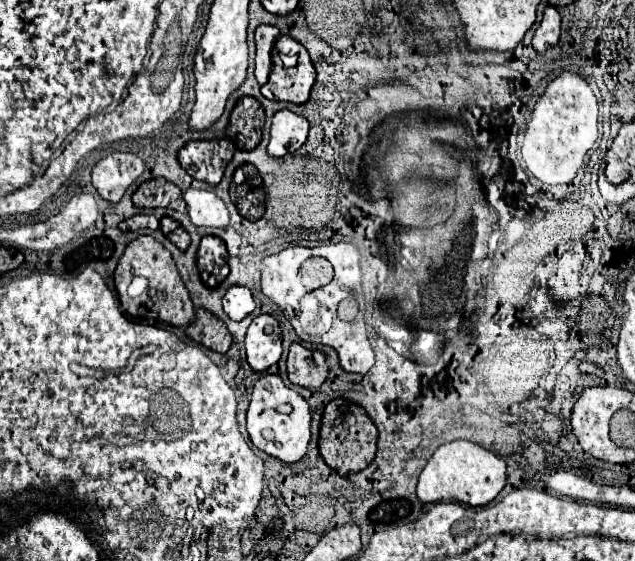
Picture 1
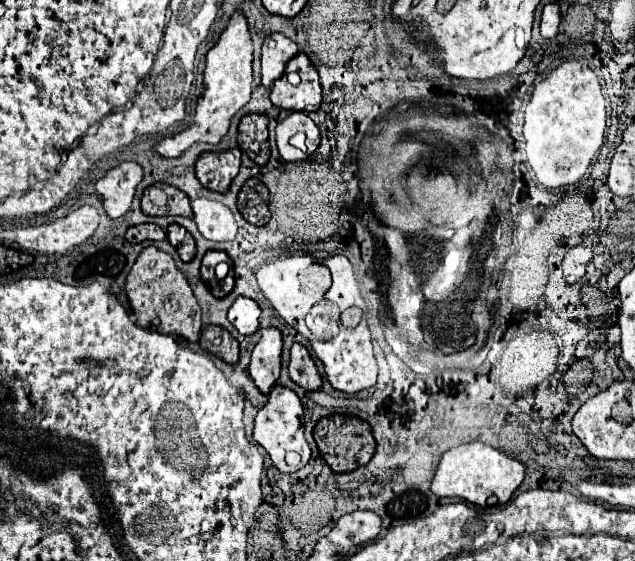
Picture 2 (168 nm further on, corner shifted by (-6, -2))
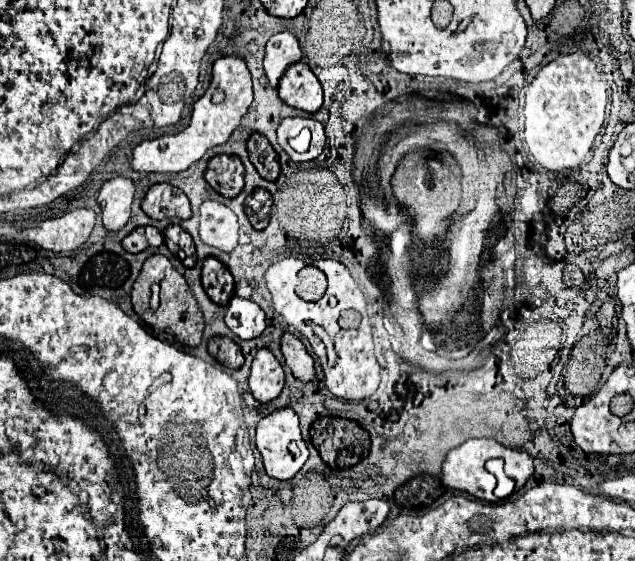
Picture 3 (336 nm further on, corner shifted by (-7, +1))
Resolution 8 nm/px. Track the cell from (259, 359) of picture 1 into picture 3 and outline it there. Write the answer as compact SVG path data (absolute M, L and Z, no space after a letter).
M268 348L258 350L252 362L252 372L250 372L252 396L258 402L266 404L278 398L282 388L284 388L284 368L280 366L280 362L274 358L274 354Z

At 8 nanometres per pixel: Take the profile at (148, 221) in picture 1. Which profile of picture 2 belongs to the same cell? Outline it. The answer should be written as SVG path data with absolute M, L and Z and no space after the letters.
M141 223L141 225L129 227L127 233L125 233L125 239L129 243L139 243L139 241L145 241L145 239L161 241L161 239L165 239L165 231L155 223Z

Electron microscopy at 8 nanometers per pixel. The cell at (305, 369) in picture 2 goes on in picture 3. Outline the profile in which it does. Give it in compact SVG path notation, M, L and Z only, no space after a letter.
M284 332L280 338L280 350L282 356L286 358L288 368L294 372L298 380L302 382L314 380L314 360L298 336Z

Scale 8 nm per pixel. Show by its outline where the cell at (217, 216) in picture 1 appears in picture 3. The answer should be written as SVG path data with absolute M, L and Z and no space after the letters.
M206 200L200 206L200 238L208 246L232 252L238 246L236 214L220 202Z

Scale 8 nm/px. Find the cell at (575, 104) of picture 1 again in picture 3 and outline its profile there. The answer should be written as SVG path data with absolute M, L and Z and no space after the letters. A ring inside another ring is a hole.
M575 52L546 64L526 90L526 142L534 160L546 170L576 168L600 132L606 100L608 92L602 76L586 54ZM592 106L596 106L596 110L592 110Z

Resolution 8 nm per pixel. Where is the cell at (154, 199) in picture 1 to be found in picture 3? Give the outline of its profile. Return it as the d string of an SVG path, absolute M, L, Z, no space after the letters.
M154 184L146 192L146 198L142 200L142 210L154 220L172 218L172 216L186 220L192 216L186 194L170 184Z

